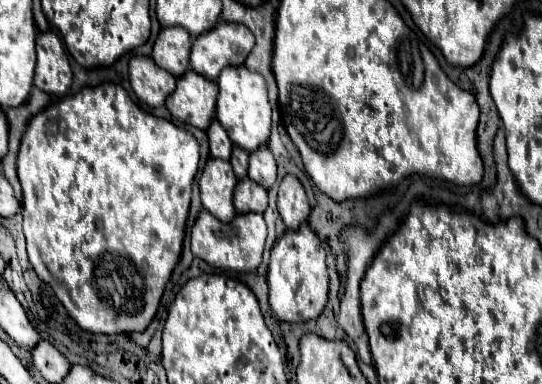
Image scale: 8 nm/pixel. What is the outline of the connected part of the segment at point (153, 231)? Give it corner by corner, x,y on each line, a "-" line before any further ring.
101,83
97,87
87,87
79,91
77,95
69,95
57,105
51,105
37,113
29,125
27,131
21,139
21,149
17,155
17,171
19,171
19,181
23,187
23,233
27,237
27,253
29,261
39,275
41,281
53,287
57,299
65,305
69,315
79,323
81,329
91,331
91,333
105,333
105,335
115,335
115,333
135,333
135,331
145,331
151,319
157,313
161,295
165,291
165,283
169,281
179,257
181,257
181,247
183,247
183,237
185,237
185,223
189,215
189,203
191,203
191,183
197,173
197,163
199,163
199,145
195,137
179,129
167,119
159,119
147,111
143,111
139,105
131,101
127,91
121,85
115,83

